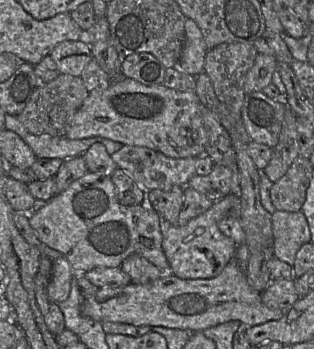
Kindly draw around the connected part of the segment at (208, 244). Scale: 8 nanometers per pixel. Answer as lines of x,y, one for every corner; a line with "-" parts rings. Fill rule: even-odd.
229,194
215,201
201,215
184,225
162,223
162,248
169,263
169,272
181,279
210,279
218,276
235,259
236,243
218,228
218,222
238,208
238,195

